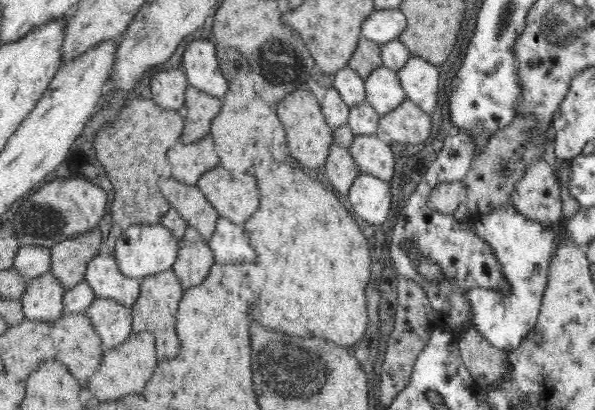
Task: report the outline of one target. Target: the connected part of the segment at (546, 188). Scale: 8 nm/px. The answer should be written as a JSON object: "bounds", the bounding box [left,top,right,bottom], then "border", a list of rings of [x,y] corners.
{"bounds":[511,145,562,225],"border":[[[553,145],[542,159],[535,161],[511,195],[512,209],[539,225],[551,225],[562,219],[560,187],[554,175]]]}

